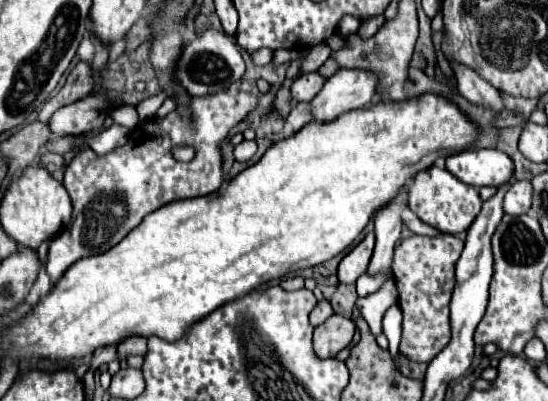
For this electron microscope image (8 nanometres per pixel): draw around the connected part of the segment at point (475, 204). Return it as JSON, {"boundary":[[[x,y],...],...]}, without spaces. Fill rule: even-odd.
{"boundary":[[[431,167],[427,171],[417,173],[415,181],[411,183],[411,189],[407,189],[409,199],[407,205],[409,209],[427,225],[435,227],[441,233],[451,233],[457,235],[461,231],[467,231],[469,225],[475,221],[475,217],[481,211],[481,197],[479,191],[459,179],[455,179],[447,169]]]}

